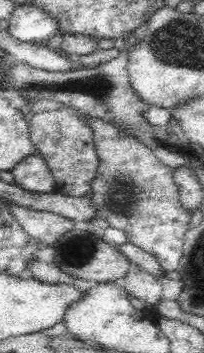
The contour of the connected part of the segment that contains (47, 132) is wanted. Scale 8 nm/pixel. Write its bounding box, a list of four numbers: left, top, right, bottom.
[28,109,98,197]

